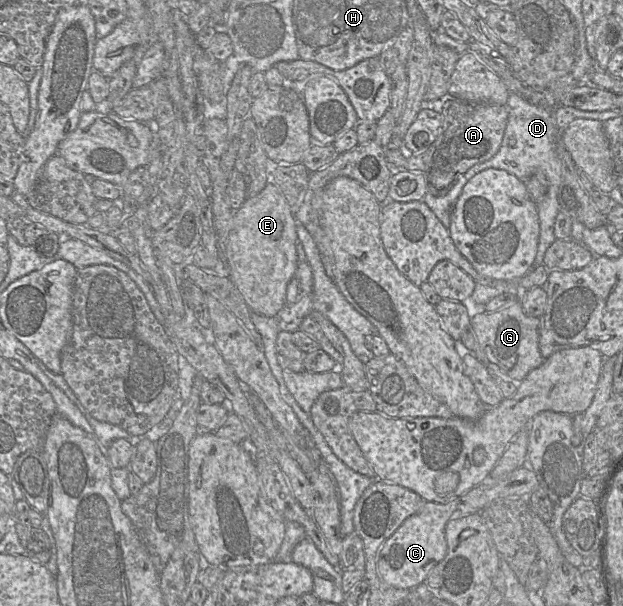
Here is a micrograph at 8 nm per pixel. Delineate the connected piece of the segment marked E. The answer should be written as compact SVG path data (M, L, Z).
M272 182L256 196L246 198L235 212L225 257L229 277L252 312L275 318L286 306L287 287L299 264L297 225L293 208Z

